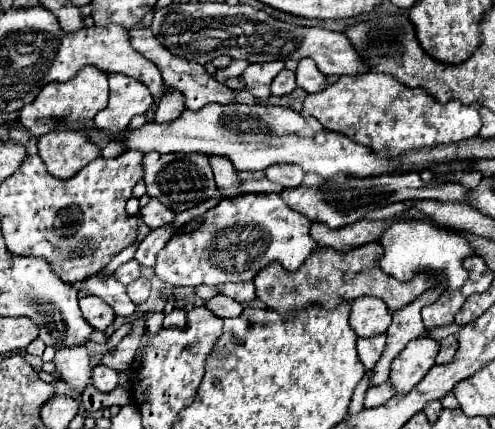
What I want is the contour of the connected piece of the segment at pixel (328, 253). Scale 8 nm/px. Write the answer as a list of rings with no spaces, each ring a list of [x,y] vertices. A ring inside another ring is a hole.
[[[370,242],[352,248],[348,252],[338,252],[334,248],[318,248],[294,272],[286,272],[280,264],[270,264],[262,268],[262,272],[258,272],[258,276],[254,278],[256,298],[262,300],[270,310],[278,314],[286,314],[290,310],[306,308],[306,304],[334,308],[340,300],[352,302],[362,296],[376,296],[382,298],[392,312],[396,312],[402,306],[410,304],[414,298],[418,298],[424,290],[432,288],[436,282],[432,276],[422,276],[422,274],[416,274],[410,282],[400,282],[394,276],[386,276],[378,268],[378,256],[380,256],[378,242]]]

